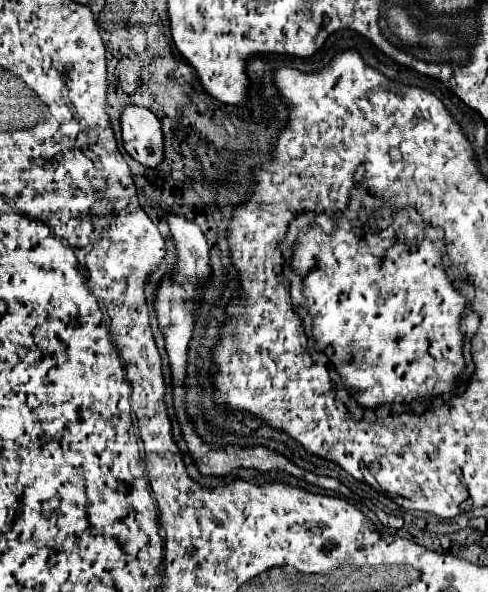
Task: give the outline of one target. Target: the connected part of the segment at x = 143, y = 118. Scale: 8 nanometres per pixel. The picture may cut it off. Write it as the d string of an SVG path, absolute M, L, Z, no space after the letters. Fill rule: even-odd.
M126 105L120 123L122 123L122 145L126 153L146 167L160 165L164 157L160 119L150 109Z

